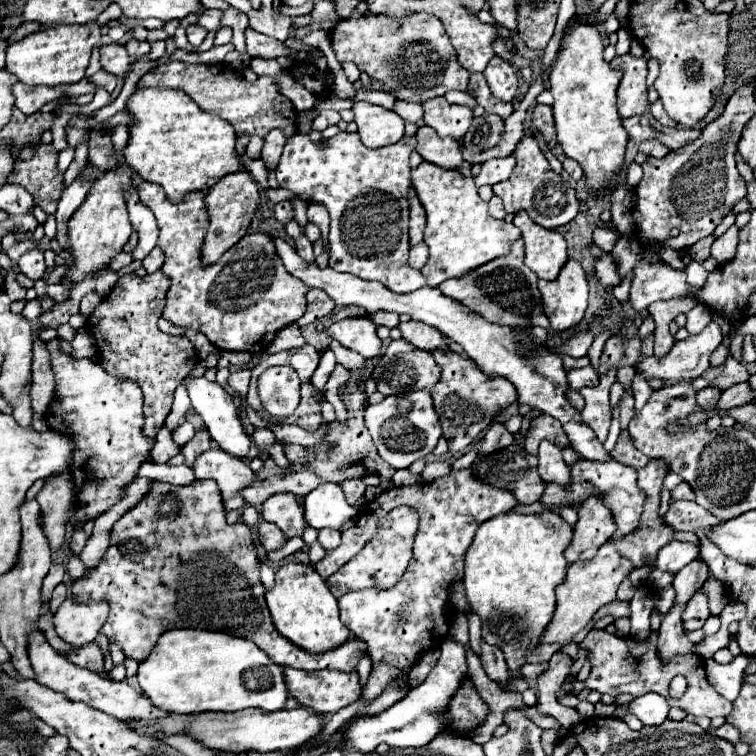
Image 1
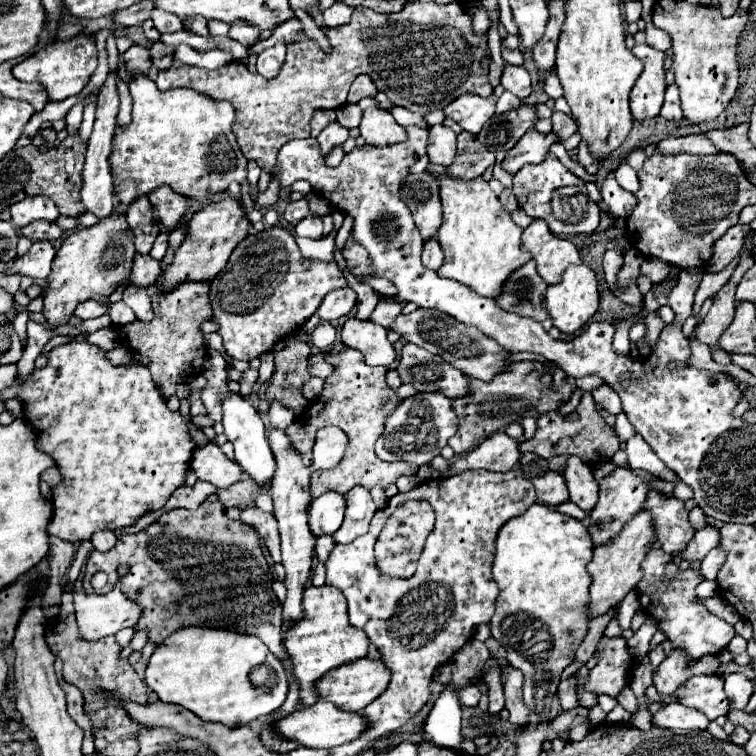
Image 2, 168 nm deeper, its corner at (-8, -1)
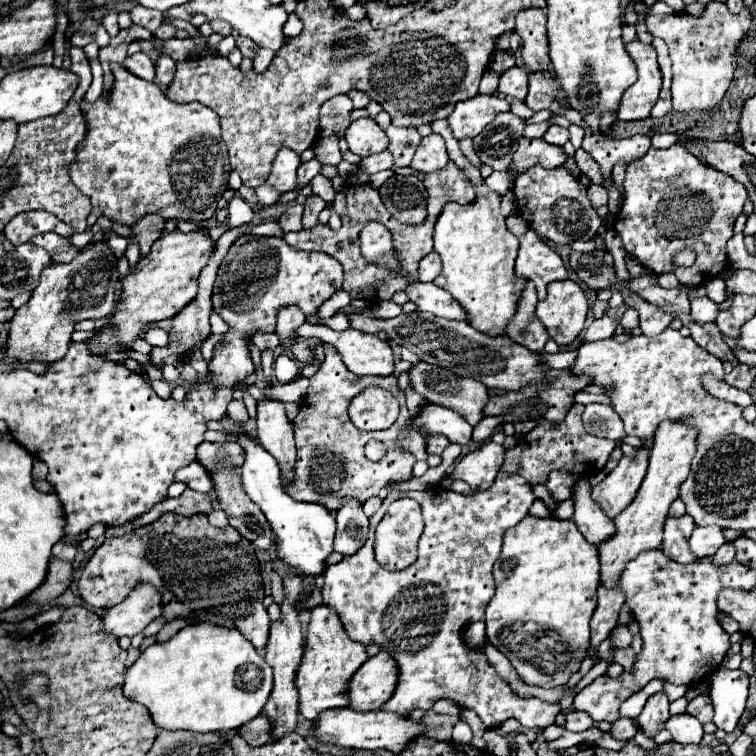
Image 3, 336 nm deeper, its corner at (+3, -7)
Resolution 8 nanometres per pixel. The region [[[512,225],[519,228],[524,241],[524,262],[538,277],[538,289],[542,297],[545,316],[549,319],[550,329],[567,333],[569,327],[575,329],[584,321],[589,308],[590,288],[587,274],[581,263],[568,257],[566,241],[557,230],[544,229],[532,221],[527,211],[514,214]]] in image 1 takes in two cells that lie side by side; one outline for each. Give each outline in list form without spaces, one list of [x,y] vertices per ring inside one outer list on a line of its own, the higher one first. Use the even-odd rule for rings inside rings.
[[[527,211],[514,215],[512,225],[521,231],[526,267],[536,273],[538,280],[554,281],[570,258],[564,237],[557,230],[537,225]]]
[[[569,258],[563,265],[559,276],[554,281],[538,280],[538,289],[542,297],[542,306],[545,316],[549,319],[550,329],[567,333],[569,327],[575,329],[580,322],[584,321],[589,308],[590,288],[587,274],[581,263]]]

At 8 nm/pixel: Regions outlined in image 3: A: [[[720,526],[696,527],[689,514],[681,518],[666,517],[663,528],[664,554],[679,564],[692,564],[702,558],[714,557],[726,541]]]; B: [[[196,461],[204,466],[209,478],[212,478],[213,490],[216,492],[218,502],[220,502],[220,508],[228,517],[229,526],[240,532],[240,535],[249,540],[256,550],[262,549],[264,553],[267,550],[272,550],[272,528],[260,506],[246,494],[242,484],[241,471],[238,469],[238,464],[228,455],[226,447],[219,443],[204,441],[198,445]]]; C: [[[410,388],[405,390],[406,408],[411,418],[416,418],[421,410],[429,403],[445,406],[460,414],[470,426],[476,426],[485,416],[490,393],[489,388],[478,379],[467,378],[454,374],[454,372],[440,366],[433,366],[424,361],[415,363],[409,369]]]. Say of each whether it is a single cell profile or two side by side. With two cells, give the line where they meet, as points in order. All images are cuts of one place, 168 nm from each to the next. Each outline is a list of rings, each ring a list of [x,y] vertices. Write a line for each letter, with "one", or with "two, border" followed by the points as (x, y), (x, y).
A: two, border (697, 527), (692, 531), (688, 547), (700, 557)
B: one
C: two, border (410, 388), (421, 393), (430, 402)

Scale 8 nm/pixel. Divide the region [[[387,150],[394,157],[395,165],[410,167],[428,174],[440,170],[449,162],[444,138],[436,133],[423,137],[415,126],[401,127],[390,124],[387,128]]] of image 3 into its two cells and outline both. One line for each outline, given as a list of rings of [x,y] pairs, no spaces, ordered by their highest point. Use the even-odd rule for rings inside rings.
[[[390,124],[386,133],[389,141],[387,150],[393,155],[395,165],[409,167],[423,137],[419,129],[415,126],[401,127]]]
[[[430,133],[429,136],[422,137],[409,167],[425,175],[444,168],[448,162],[449,156],[444,138],[439,134]]]

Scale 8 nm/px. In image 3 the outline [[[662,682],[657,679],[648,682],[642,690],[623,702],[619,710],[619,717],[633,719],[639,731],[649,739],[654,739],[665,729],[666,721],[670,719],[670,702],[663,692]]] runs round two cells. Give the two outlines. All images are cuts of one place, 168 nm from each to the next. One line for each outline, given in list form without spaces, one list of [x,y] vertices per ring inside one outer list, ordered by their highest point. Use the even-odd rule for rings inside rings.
[[[657,679],[650,681],[642,690],[630,696],[630,698],[620,706],[619,717],[636,719],[640,712],[642,712],[642,709],[644,709],[644,706],[646,706],[648,699],[659,692],[663,692],[664,686],[662,686],[662,682],[663,681]]]
[[[659,692],[648,699],[642,712],[634,719],[639,731],[645,734],[645,737],[654,739],[665,729],[666,721],[670,719],[668,706],[670,706],[670,702],[664,692]]]

